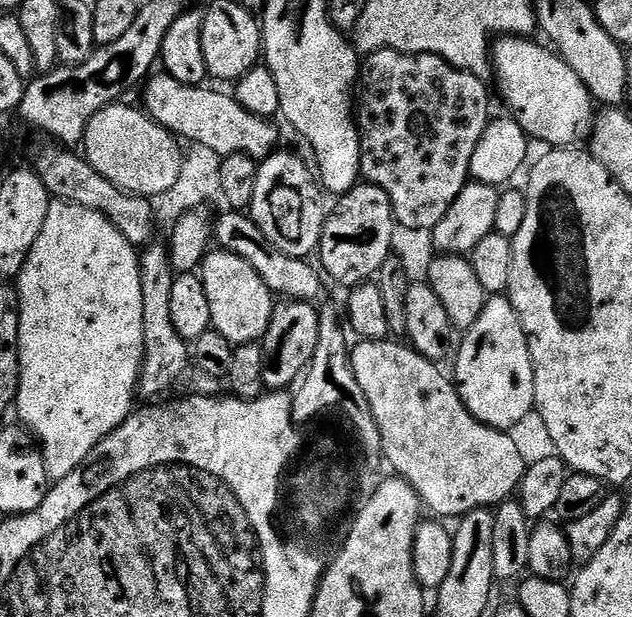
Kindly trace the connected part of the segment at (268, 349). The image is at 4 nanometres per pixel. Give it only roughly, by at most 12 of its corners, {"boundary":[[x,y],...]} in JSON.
{"boundary":[[276,302],[261,340],[268,392],[302,380],[319,307]]}

